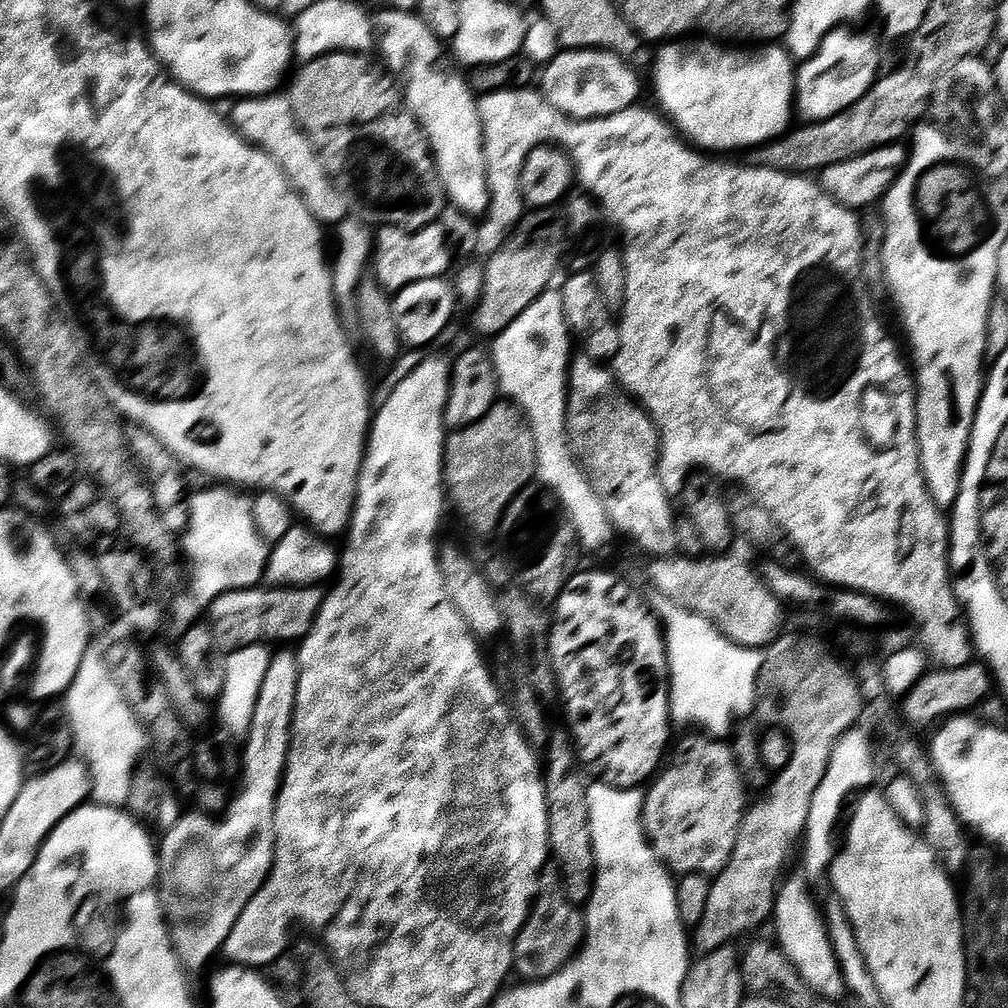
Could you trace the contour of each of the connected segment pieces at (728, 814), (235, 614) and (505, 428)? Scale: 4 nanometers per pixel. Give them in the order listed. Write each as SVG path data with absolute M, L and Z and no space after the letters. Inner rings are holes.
M708 734L688 736L677 746L676 764L665 767L651 781L644 797L644 832L665 868L676 874L695 874L715 877L730 862L734 846L738 842L740 826L750 799L744 793L745 773L736 763L736 753Z
M257 586L239 588L218 597L209 605L206 613L207 627L212 630L212 639L217 649L225 648L232 653L255 644L274 645L275 640L303 641L312 628L312 622L324 605L325 589L320 586L302 588L278 588Z
M497 402L479 420L470 426L453 431L444 445L444 484L450 504L460 511L460 516L476 532L488 536L500 527L504 512L511 506L512 499L521 490L529 487L536 476L536 443L532 427L523 412L511 402Z

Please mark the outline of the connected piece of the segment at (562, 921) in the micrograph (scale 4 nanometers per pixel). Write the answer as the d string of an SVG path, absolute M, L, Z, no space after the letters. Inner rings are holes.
M556 891L557 893L546 892L537 895L536 903L532 905L532 911L528 913L528 921L516 940L514 968L517 973L520 971L524 975L523 979L528 982L544 980L548 976L553 976L558 969L563 968L580 951L586 935L586 920L581 909L559 891Z

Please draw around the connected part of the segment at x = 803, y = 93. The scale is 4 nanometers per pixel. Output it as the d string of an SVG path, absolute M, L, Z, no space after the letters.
M852 26L834 29L820 49L797 67L794 108L801 121L817 124L834 118L834 114L858 103L881 75L879 42L870 33L854 29Z

